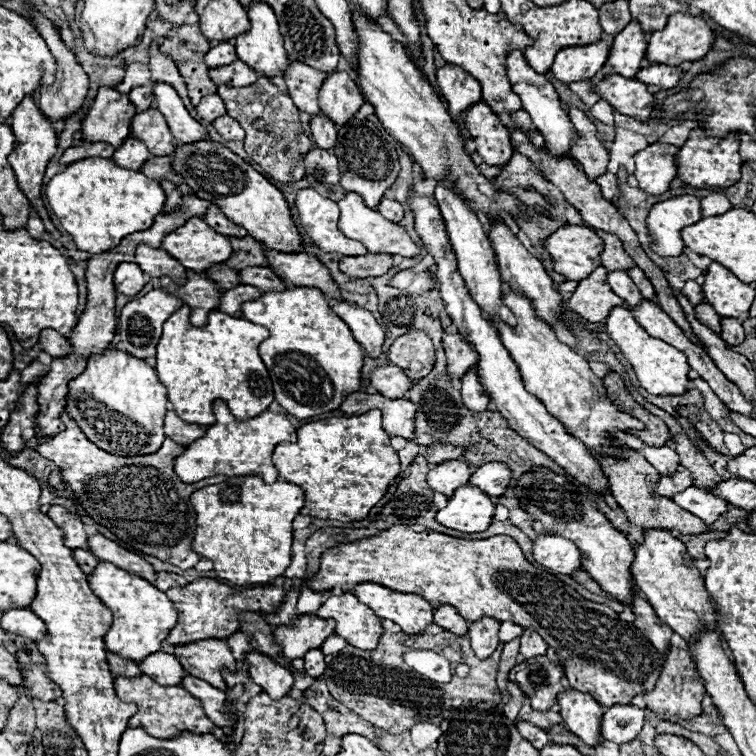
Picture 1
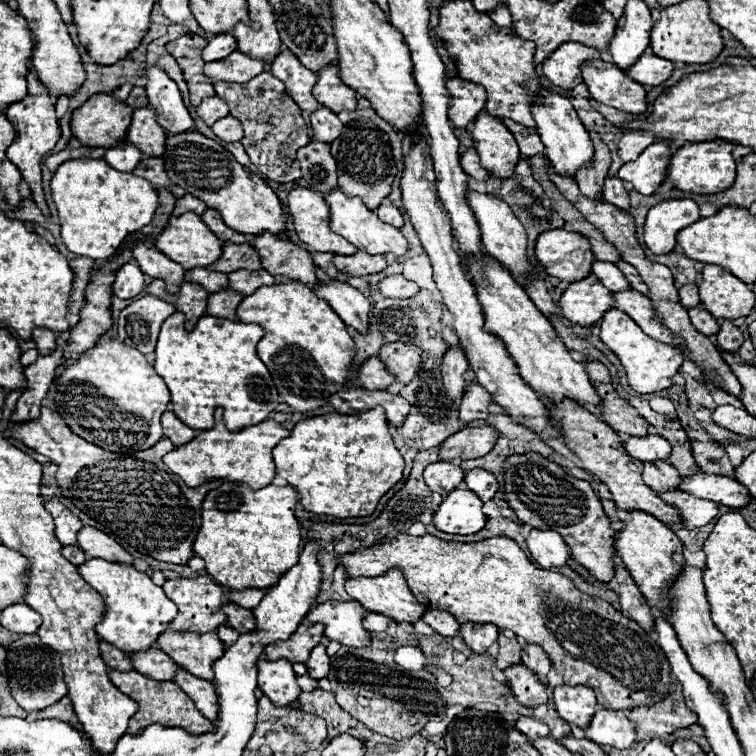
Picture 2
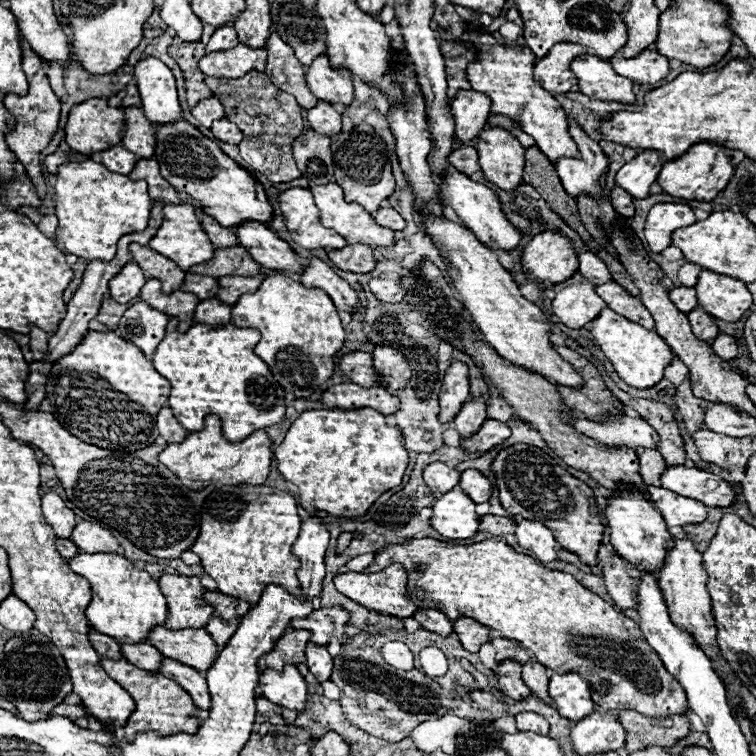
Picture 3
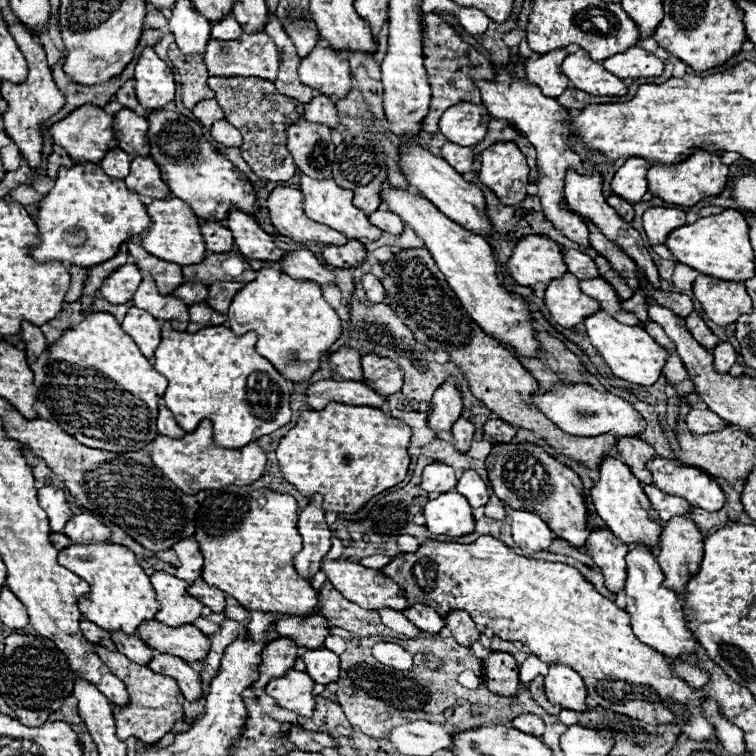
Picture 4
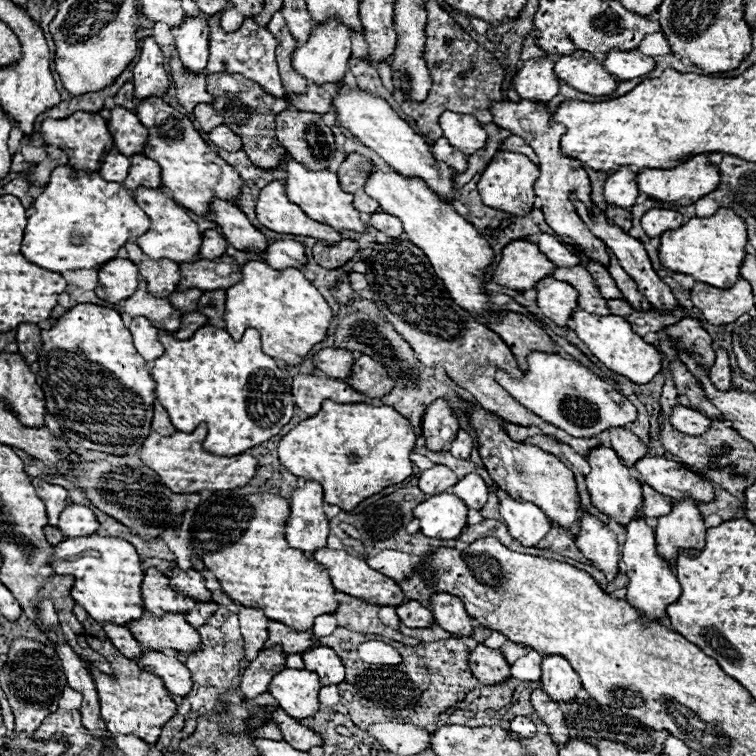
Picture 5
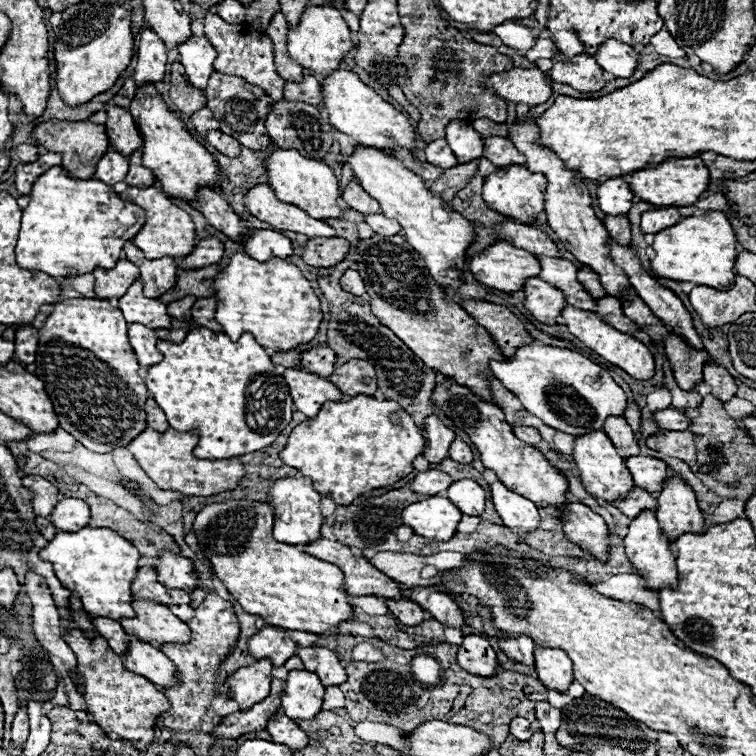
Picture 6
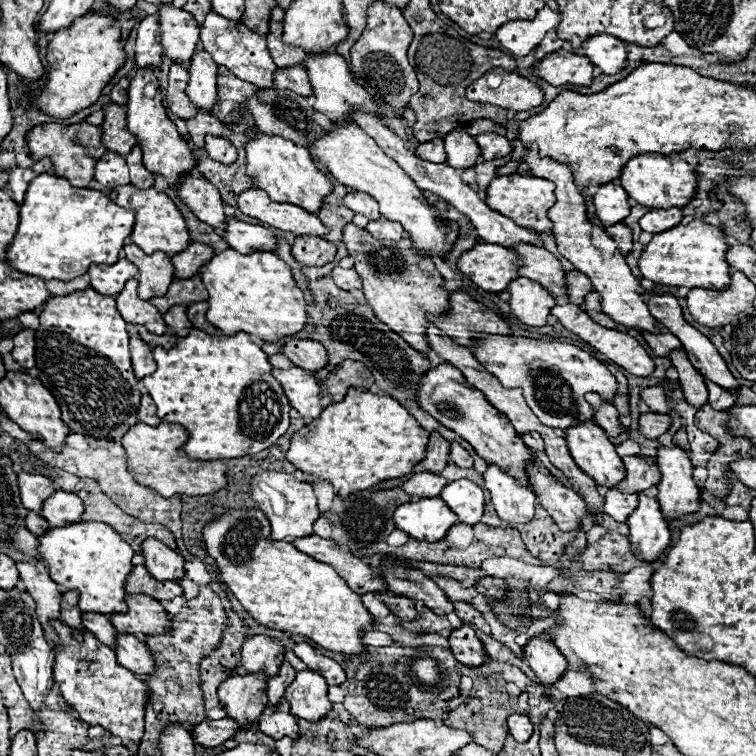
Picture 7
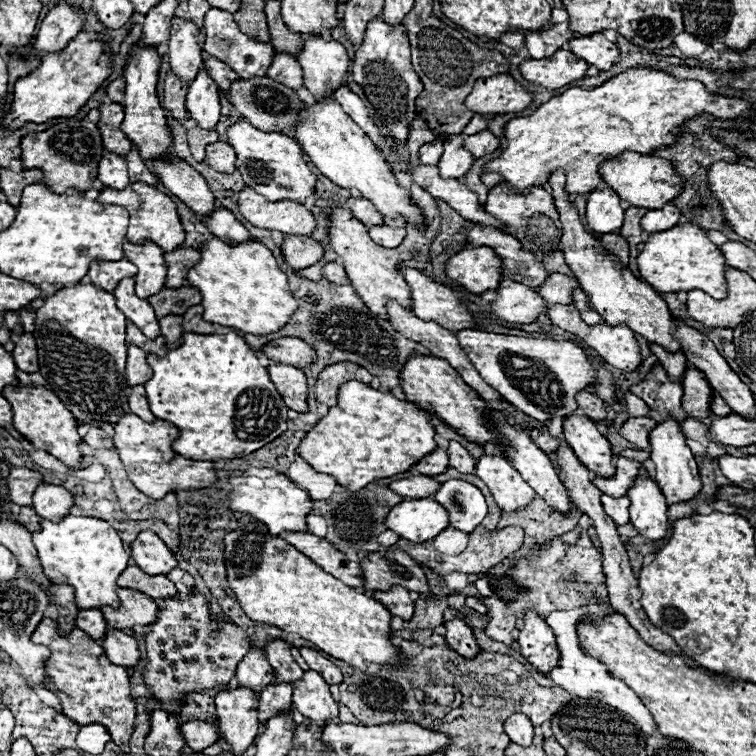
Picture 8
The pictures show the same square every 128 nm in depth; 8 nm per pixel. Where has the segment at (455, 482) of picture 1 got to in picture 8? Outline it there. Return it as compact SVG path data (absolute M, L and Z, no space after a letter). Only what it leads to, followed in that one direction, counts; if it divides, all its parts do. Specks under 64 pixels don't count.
M410 476L410 478L404 478L404 480L396 480L390 484L390 488L404 496L404 498L424 498L424 496L432 496L436 490L438 490L440 482L432 476Z

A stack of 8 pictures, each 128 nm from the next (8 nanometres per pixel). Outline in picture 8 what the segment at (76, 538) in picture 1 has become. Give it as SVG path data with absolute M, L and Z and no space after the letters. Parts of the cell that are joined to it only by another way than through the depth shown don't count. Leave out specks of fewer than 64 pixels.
M12 468L8 476L12 502L18 506L32 506L32 494L40 484L44 484L44 476L40 472L28 468Z

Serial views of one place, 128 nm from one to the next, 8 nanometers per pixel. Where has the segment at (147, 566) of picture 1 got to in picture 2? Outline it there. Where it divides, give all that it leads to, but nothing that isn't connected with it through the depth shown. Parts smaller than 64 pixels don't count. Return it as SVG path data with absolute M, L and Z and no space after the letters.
M84 526L78 532L78 546L90 556L90 558L104 558L108 562L124 562L126 566L134 566L134 558L110 536L104 532Z

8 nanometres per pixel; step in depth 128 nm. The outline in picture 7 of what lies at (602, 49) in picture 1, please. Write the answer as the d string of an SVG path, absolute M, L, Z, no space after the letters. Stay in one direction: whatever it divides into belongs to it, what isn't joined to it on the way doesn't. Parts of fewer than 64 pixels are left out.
M496 68L472 82L466 90L466 98L522 112L540 106L544 100L544 90L536 82L516 72Z

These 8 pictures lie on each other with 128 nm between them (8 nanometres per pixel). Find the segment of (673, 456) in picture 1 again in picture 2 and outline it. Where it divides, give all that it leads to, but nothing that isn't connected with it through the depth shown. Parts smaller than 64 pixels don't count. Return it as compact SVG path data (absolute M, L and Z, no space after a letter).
M650 434L646 438L630 436L624 442L624 448L628 450L628 454L638 458L640 462L656 462L656 460L668 460L670 458L670 444L664 438L654 436L654 434Z

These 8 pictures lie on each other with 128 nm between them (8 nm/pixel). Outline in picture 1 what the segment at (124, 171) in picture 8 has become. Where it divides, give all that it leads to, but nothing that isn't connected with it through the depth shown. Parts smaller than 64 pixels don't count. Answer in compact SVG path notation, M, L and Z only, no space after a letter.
M128 138L114 154L112 154L112 160L122 166L122 168L128 168L128 170L140 170L140 166L144 166L144 162L150 158L150 152L148 148L136 140L136 138Z

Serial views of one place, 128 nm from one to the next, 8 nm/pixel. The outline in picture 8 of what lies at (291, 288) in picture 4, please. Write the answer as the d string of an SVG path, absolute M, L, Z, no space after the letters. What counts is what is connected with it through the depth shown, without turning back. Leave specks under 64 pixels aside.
M218 238L208 240L202 248L200 262L188 272L188 284L202 292L204 320L248 334L264 336L288 324L298 310L298 300L288 290L286 274L278 268L276 258L262 242L242 242L228 246Z

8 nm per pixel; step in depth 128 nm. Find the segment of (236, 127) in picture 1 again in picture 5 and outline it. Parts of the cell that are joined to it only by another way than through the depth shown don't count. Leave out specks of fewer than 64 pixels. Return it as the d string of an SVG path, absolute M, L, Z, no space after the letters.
M216 126L216 130L210 130L210 140L218 146L224 148L228 152L236 152L242 148L242 142L236 134L232 134L232 130L228 130L228 126Z

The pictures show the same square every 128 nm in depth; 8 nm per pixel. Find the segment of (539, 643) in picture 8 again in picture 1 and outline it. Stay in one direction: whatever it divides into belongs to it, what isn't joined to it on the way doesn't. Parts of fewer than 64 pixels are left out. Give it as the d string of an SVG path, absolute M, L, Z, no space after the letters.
M566 690L558 696L558 704L564 724L572 734L576 734L588 746L602 742L600 718L604 716L604 708L590 694Z

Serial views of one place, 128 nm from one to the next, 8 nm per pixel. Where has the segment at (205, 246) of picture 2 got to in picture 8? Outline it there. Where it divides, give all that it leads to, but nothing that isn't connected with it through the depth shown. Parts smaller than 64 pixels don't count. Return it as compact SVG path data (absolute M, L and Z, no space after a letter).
M144 182L128 184L124 190L114 188L102 188L98 200L102 204L116 204L128 210L130 214L130 226L128 226L128 242L132 244L144 244L146 240L158 244L164 252L172 252L184 244L184 228L180 224L180 218L176 214L176 204L170 196L156 190L154 186L148 186Z

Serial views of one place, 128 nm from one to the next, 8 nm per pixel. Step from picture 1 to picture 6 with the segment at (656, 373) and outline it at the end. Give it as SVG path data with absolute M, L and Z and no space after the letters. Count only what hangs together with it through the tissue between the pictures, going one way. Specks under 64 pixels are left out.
M566 306L562 310L562 318L566 320L566 326L570 328L570 332L582 340L590 350L594 350L596 354L600 354L604 360L608 360L610 364L622 368L626 374L630 374L636 380L650 380L654 376L654 356L648 350L648 346L644 346L642 342L638 342L636 338L618 332L614 326L606 324L596 312L584 312L572 306Z

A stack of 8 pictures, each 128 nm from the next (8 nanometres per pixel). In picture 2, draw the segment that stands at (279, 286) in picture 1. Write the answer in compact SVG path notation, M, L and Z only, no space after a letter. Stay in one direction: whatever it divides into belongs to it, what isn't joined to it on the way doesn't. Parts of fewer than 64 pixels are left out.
M238 270L236 274L228 274L230 290L236 290L244 296L256 292L260 286L276 284L276 278L266 270Z

